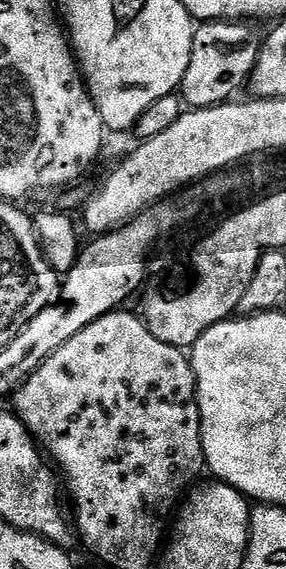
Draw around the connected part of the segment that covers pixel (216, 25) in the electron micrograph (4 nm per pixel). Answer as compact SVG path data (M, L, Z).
M205 21L196 28L193 35L192 57L188 70L185 71L181 86L181 100L184 106L192 109L208 109L214 105L224 104L236 96L239 88L246 86L251 80L251 73L259 58L261 33L254 29L254 24L241 21Z

